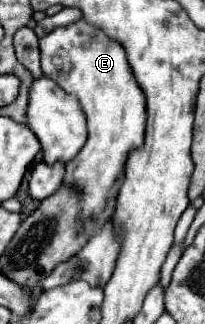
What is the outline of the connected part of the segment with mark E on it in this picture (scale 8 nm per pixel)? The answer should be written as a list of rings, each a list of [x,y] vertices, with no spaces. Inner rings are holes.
[[[83,17],[67,27],[57,27],[41,39],[41,69],[45,77],[51,77],[65,93],[73,95],[87,115],[89,139],[65,165],[65,183],[81,191],[83,219],[89,221],[95,213],[103,211],[107,193],[123,171],[129,151],[143,145],[147,121],[145,95],[139,91],[135,75],[131,75],[123,47],[115,39],[107,39],[99,27],[91,27]]]

